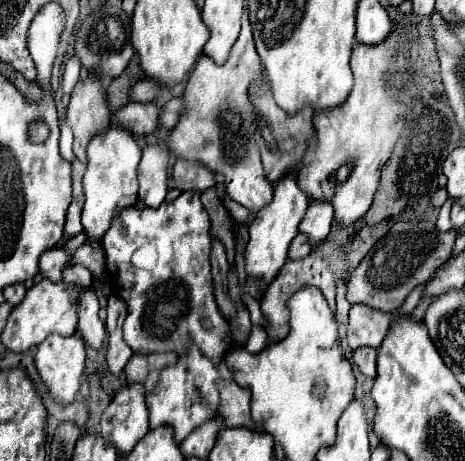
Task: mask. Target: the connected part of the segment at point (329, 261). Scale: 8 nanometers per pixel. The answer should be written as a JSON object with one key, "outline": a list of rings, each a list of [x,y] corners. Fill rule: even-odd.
{"outline":[[[324,242],[304,260],[288,260],[286,266],[280,270],[280,276],[294,276],[296,286],[316,286],[318,290],[322,290],[330,308],[336,310],[336,278],[344,276],[346,270],[348,264],[344,252],[336,244]]]}

